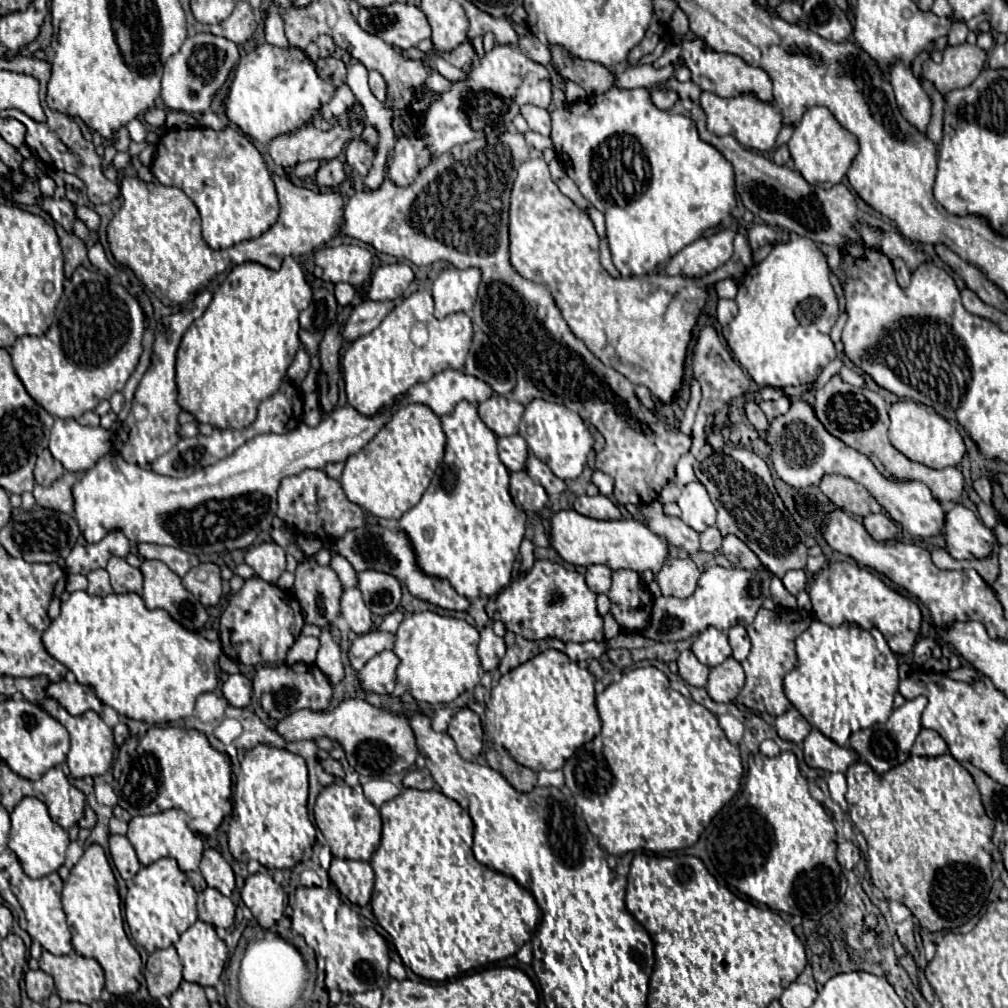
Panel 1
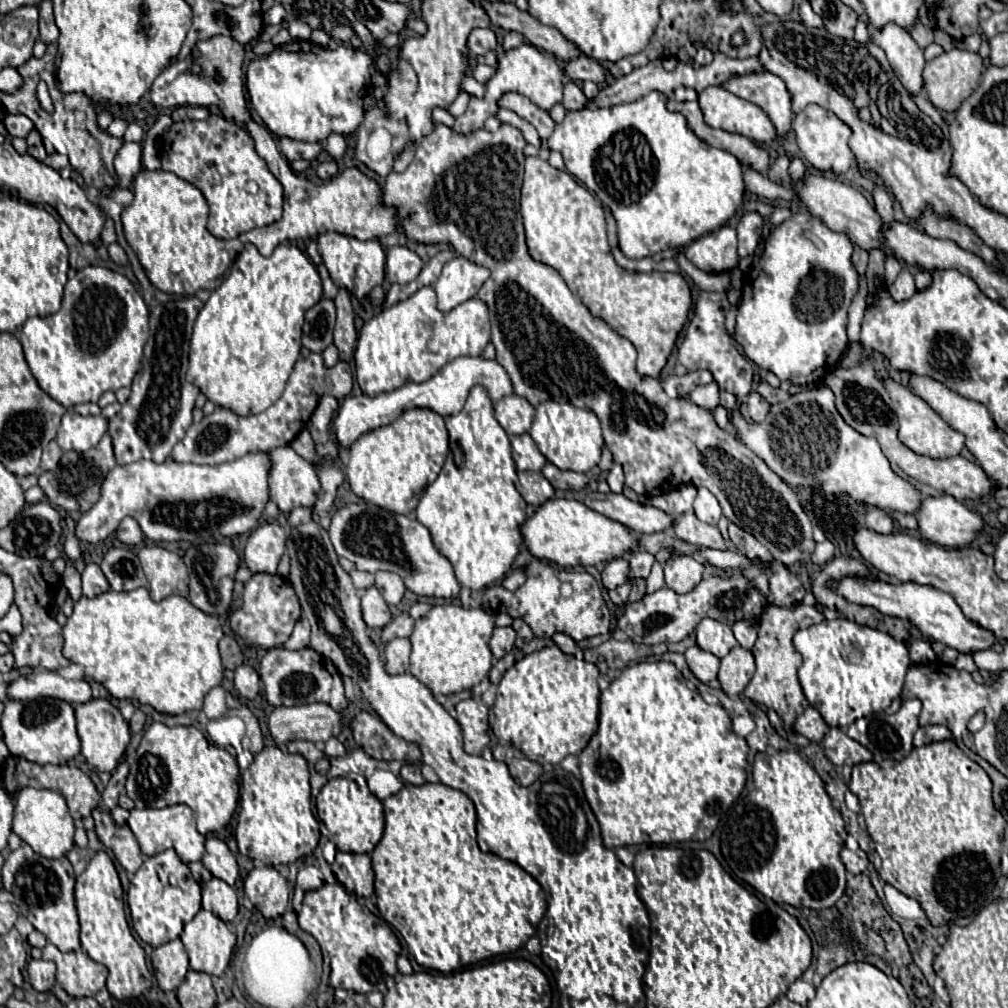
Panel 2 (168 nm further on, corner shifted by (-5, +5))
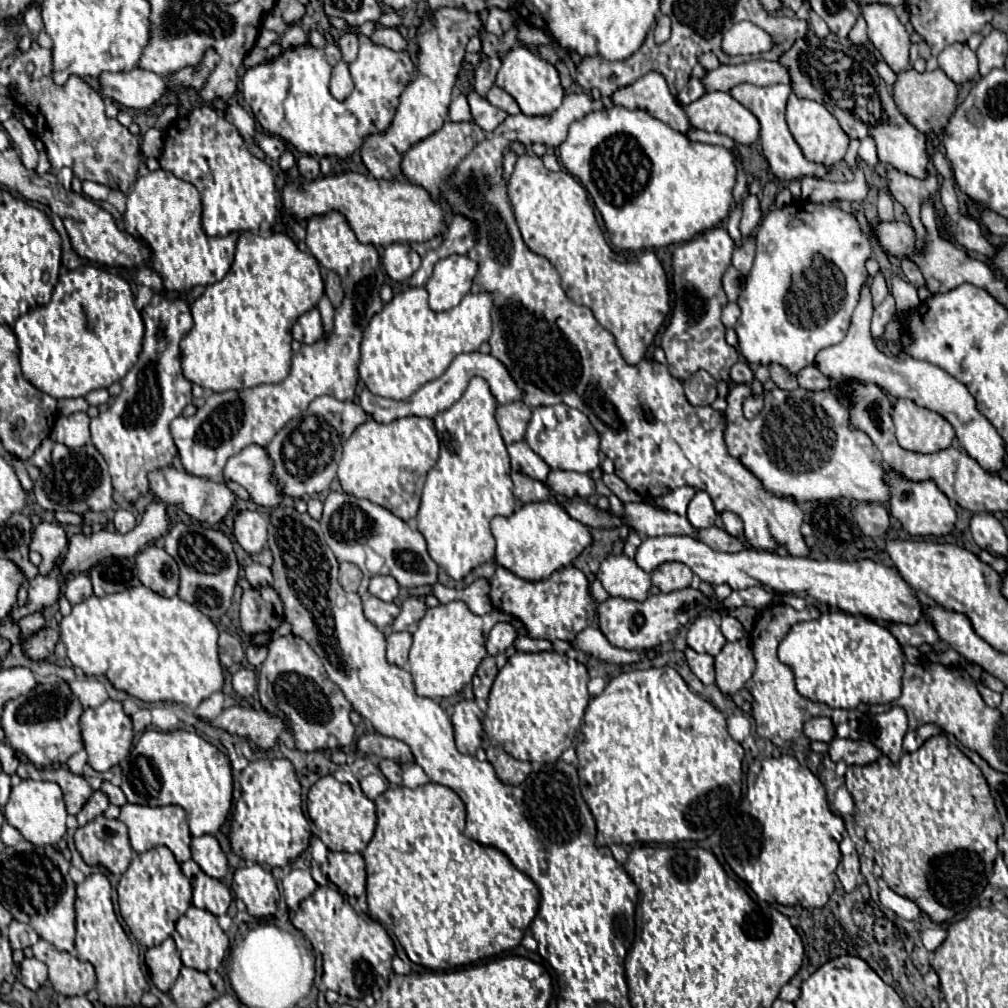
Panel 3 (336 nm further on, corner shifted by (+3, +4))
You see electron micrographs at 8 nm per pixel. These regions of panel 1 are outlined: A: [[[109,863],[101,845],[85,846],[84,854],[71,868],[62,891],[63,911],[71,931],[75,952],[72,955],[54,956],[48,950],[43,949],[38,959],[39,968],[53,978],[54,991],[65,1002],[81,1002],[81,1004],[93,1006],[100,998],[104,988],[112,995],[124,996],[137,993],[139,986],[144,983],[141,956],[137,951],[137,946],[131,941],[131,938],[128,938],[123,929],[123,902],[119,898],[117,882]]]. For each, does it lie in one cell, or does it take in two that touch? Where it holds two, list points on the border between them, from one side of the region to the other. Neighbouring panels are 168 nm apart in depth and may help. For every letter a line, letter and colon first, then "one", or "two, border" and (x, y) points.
A: two, border (75, 952), (85, 957), (93, 958), (98, 963), (103, 971), (104, 987)

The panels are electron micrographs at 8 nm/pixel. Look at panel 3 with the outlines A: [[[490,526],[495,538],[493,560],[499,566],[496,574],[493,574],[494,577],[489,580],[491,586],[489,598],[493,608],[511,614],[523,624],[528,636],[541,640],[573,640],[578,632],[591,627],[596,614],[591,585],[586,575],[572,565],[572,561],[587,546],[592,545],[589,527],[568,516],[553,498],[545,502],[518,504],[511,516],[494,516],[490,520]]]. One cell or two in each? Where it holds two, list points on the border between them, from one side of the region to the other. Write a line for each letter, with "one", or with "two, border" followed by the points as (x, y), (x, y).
A: two, border (571, 564), (558, 568), (537, 581), (529, 581), (503, 567), (499, 567)

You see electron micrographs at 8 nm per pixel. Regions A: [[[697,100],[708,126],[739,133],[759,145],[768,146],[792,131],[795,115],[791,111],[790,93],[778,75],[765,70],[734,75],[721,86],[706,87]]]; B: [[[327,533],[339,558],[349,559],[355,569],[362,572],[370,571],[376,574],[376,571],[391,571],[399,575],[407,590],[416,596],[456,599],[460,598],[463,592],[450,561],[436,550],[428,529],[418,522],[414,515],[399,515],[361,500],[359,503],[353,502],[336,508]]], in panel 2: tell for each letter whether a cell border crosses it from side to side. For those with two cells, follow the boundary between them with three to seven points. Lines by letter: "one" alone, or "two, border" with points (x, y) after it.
A: two, border (721, 86), (729, 92), (757, 104), (767, 114), (779, 135)
B: one

